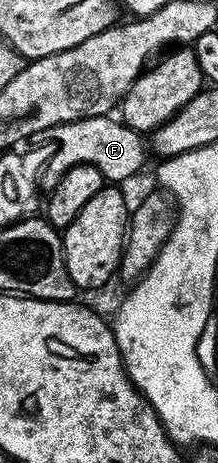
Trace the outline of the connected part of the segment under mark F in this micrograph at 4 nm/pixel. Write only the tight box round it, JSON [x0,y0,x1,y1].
[43,115,146,189]

